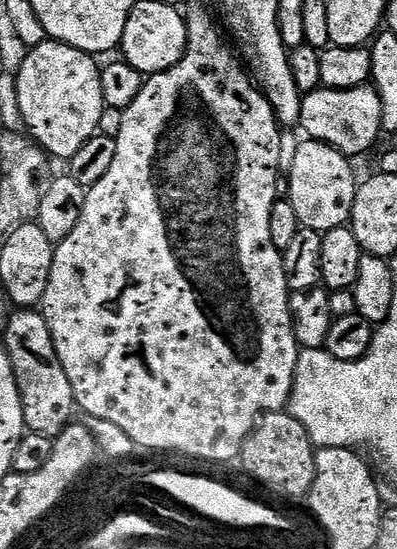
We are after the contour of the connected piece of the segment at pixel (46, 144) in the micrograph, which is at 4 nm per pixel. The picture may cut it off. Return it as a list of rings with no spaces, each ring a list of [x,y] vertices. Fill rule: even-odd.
[[[45,40],[29,51],[23,66],[16,73],[18,83],[18,99],[22,119],[26,121],[26,130],[51,159],[68,160],[84,148],[84,144],[93,134],[99,133],[102,122],[104,103],[100,92],[100,76],[102,71],[99,63],[91,55],[80,52],[76,48],[64,45],[63,42]]]

